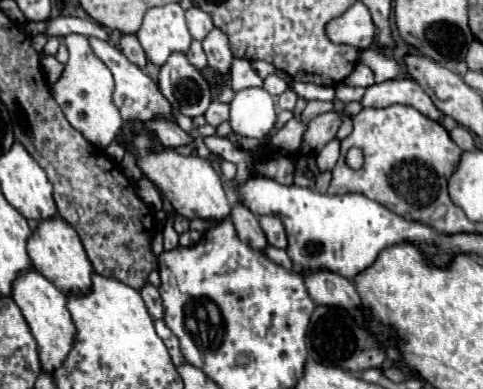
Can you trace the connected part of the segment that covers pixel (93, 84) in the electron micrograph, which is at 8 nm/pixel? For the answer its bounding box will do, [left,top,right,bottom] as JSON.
[52,35,122,149]

